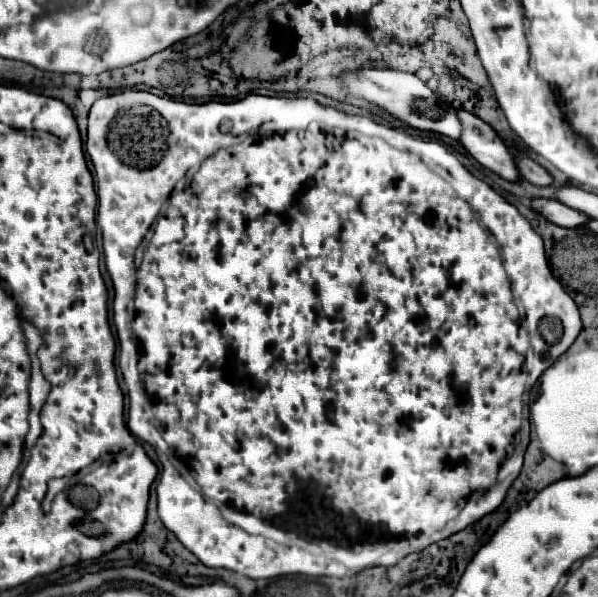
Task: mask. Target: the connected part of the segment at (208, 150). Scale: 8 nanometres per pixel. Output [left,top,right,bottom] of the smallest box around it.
[86,91,582,579]

